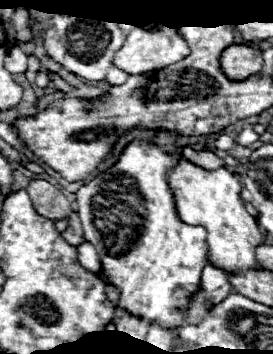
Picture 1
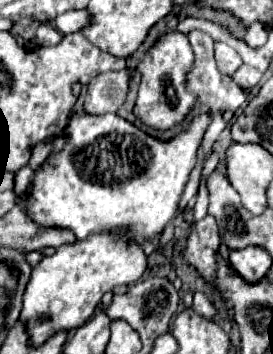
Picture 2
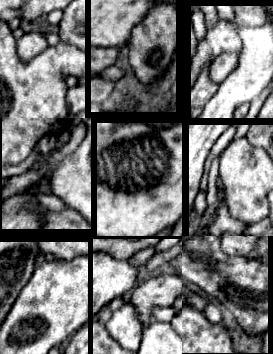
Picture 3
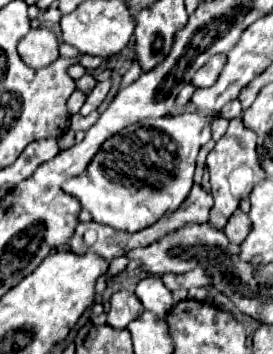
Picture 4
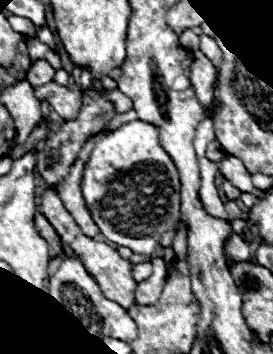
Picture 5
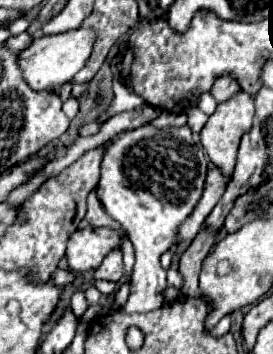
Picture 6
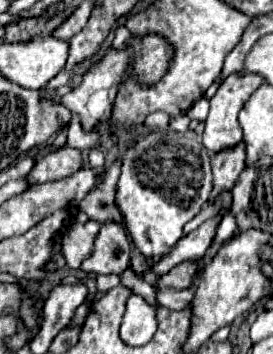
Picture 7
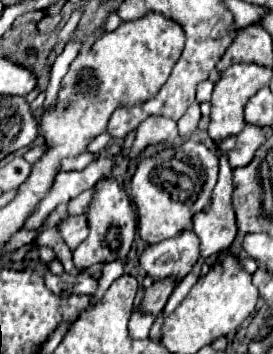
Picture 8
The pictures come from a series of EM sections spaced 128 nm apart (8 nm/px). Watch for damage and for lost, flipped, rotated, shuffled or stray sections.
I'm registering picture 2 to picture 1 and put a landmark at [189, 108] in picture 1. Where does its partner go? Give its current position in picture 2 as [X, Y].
[208, 226]

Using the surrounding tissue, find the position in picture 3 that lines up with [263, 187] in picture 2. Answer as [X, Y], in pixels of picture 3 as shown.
[269, 193]

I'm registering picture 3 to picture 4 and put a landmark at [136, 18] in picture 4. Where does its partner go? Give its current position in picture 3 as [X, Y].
[130, 12]

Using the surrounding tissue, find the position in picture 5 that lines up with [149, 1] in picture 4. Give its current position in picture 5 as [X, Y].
[272, 289]

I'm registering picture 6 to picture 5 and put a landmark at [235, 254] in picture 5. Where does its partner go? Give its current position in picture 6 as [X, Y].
[142, 52]

